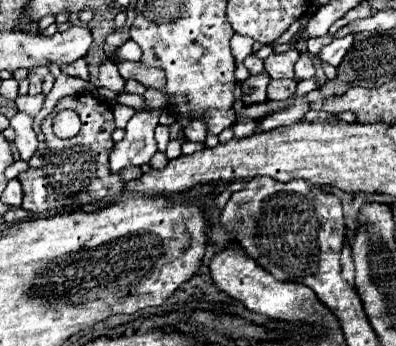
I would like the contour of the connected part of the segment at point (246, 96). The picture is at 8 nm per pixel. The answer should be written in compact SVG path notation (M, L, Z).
M263 72L263 74L257 74L257 76L249 76L245 82L243 82L243 104L245 106L251 106L251 104L259 104L259 102L265 102L267 100L267 84L271 82L269 74Z

